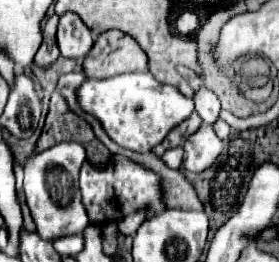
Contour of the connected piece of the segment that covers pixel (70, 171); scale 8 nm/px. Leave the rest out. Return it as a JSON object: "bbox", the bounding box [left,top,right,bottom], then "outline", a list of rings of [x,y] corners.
{"bbox":[24,143,90,241],"outline":[[[58,143],[24,161],[24,193],[26,205],[36,223],[36,231],[44,241],[54,241],[66,235],[82,233],[90,223],[86,207],[80,197],[78,173],[86,161],[86,151],[80,143]]]}

